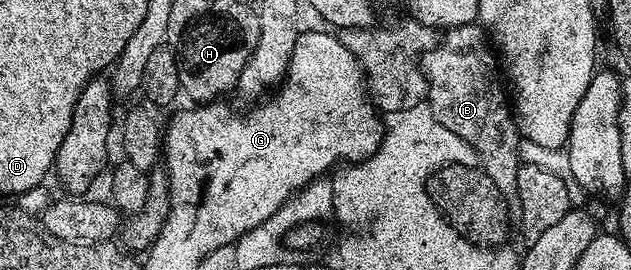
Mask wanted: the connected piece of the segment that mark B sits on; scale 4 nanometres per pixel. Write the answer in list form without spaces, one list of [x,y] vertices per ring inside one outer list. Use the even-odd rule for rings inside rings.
[[[476,23],[447,28],[436,47],[424,54],[422,66],[428,82],[426,103],[434,117],[438,117],[450,133],[458,133],[462,141],[473,147],[479,166],[492,178],[494,185],[498,185],[504,198],[515,200],[518,169],[522,165],[522,136],[510,110],[505,84],[496,80],[498,59],[486,42],[485,32]]]

